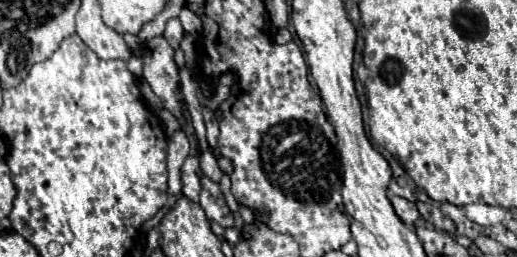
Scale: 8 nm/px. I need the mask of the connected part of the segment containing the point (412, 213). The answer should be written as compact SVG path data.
M391 196L391 204L393 204L397 216L399 216L407 226L413 226L413 224L419 220L419 216L421 216L419 210L417 210L417 206L415 206L413 202L401 198L401 196Z

